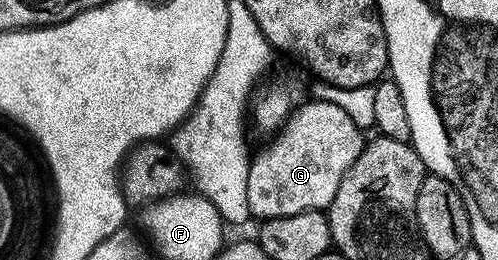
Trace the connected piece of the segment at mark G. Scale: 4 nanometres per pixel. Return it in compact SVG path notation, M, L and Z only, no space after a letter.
M324 99L317 103L301 102L284 126L265 142L268 144L257 155L255 152L251 156L246 193L253 216L263 221L274 217L290 217L294 213L324 211L334 201L334 195L338 193L338 187L342 185L342 179L346 177L350 165L358 161L365 142L366 135L360 132L359 125L352 120L352 115L346 108L339 107L336 103L327 103Z

